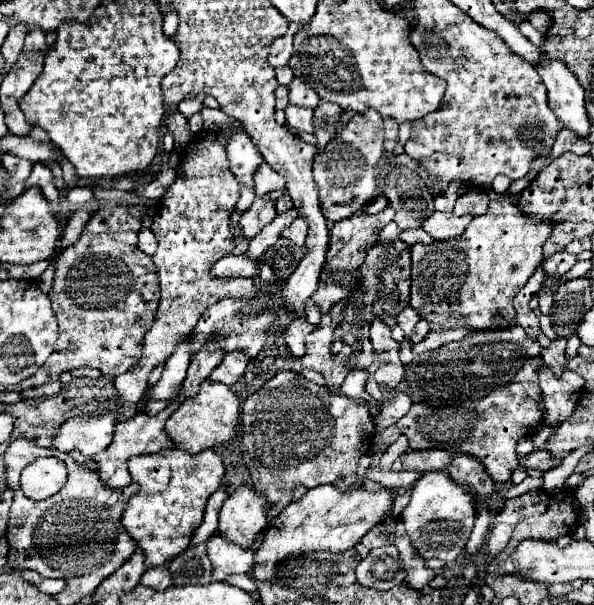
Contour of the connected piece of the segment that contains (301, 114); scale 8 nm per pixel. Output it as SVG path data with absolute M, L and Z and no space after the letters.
M286 106L286 122L290 126L294 126L300 132L312 132L314 124L312 124L312 108L306 106Z

